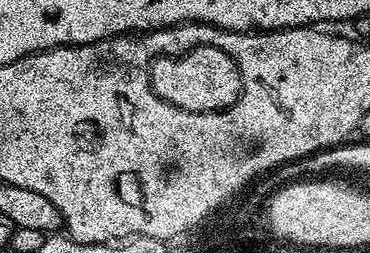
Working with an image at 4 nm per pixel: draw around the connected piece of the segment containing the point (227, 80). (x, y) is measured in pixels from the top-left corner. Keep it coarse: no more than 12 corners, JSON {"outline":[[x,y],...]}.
{"outline":[[202,46],[151,61],[151,87],[185,112],[227,110],[238,62]]}

